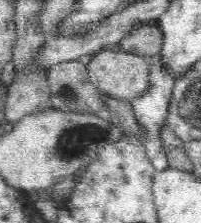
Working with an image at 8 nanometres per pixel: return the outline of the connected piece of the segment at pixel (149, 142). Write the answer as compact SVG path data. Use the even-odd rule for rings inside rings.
M155 55L153 59L149 59L150 68L150 85L147 92L144 92L139 98L131 101L135 119L140 126L140 141L146 148L146 155L149 162L156 168L157 171L162 171L168 168L167 155L165 147L161 141L161 126L166 124L167 116L169 115L169 106L171 103L172 92L175 85L175 79L167 73L167 70L160 62L161 56Z

